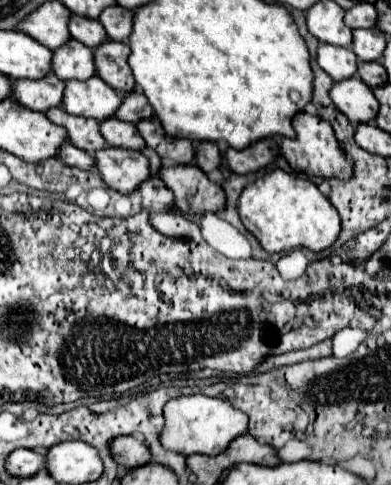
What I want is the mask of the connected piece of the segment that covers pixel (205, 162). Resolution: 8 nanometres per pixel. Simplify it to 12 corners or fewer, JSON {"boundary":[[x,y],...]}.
{"boundary":[[214,142],[196,144],[196,164],[212,172],[220,164],[220,148]]}

